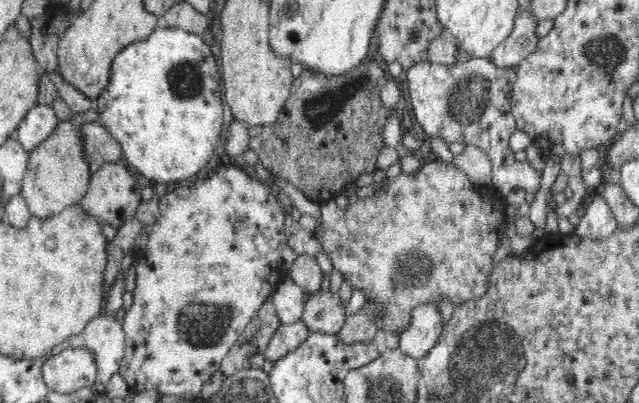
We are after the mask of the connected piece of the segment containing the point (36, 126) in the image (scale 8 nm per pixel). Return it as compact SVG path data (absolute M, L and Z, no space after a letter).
M36 103L24 115L24 119L17 124L16 138L28 152L41 140L44 140L56 127L56 114L52 107Z

